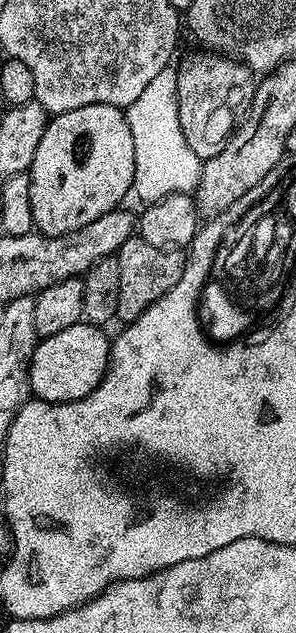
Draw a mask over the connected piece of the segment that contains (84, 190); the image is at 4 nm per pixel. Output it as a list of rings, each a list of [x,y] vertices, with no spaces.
[[[84,105],[84,109],[72,109],[68,113],[53,116],[40,137],[36,157],[32,157],[29,169],[31,213],[33,226],[44,235],[71,235],[84,225],[92,225],[96,217],[115,210],[118,203],[134,186],[136,149],[132,149],[132,129],[128,129],[126,112],[112,105]]]

